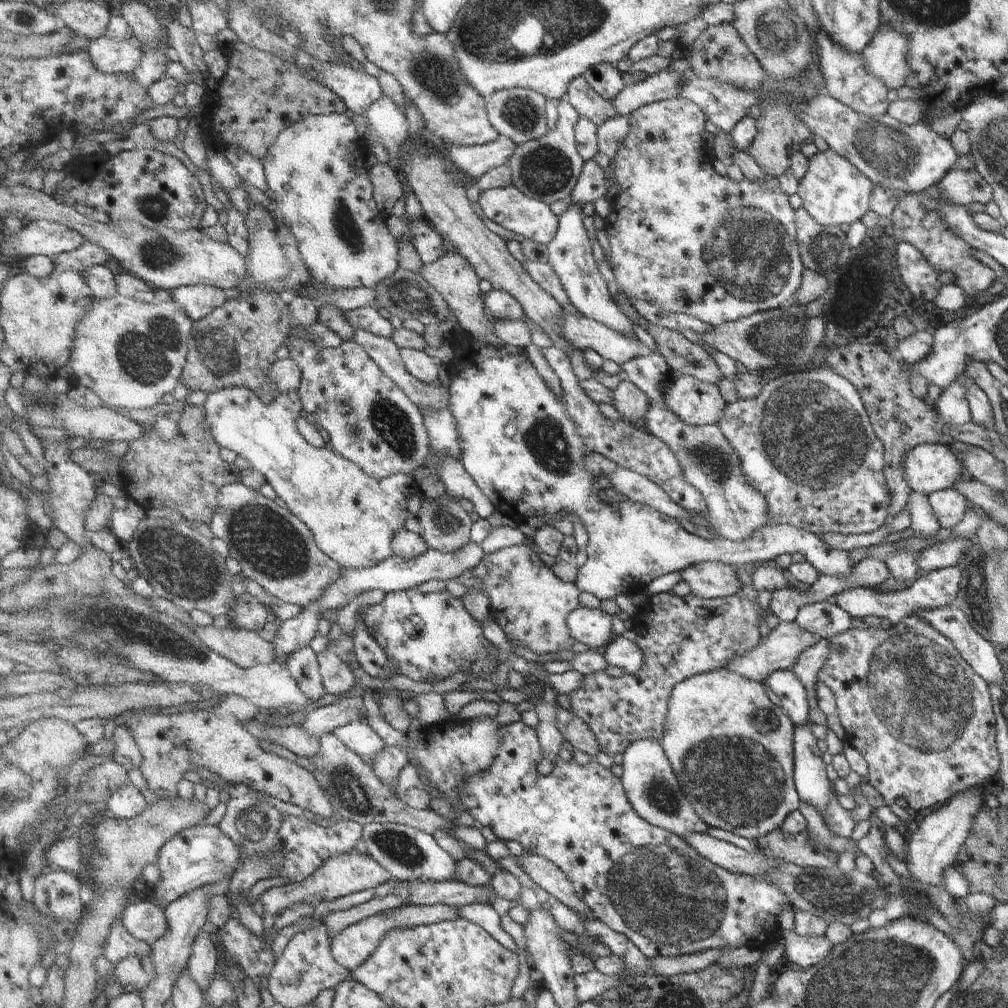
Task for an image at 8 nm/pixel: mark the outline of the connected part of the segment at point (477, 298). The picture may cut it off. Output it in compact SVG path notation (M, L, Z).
M459 253L443 255L437 262L424 263L421 274L429 281L431 286L435 287L439 294L443 294L447 298L447 304L453 308L460 328L463 328L469 334L473 334L479 340L489 342L491 346L503 346L503 340L495 334L493 322L487 316L488 310L485 301L483 302L483 298L481 298L482 292L479 288L481 278L464 256Z

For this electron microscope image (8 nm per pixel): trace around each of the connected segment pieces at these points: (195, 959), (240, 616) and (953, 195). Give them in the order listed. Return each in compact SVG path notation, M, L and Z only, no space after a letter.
M205 931L197 936L197 940L191 946L191 952L193 954L189 960L189 974L205 993L205 990L211 986L211 980L215 978L219 966L217 948L209 939L208 932Z
M249 592L238 595L237 606L234 608L236 628L261 630L267 622L273 620L272 614L267 613L265 605L259 602Z
M971 168L949 169L936 184L937 190L949 198L953 205L966 207L971 203L988 205L992 200L991 187Z

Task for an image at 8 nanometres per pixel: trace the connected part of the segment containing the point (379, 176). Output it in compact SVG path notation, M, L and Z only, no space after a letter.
M377 163L370 168L371 182L374 186L374 199L378 202L379 210L389 214L393 205L406 194L406 185L400 174L385 163Z

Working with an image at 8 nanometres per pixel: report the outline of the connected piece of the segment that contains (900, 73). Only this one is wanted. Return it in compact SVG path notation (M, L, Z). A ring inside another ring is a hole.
M878 26L861 56L865 70L879 78L891 90L905 86L907 76L907 40L893 26Z

